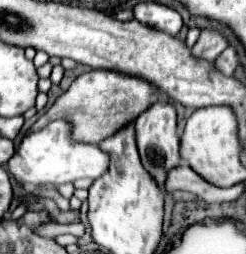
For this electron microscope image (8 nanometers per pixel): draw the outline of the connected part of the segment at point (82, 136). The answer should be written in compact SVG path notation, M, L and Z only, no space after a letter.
M91 69L91 71L85 71L83 75L79 75L71 83L71 87L63 95L57 97L53 107L49 111L45 111L29 127L27 133L43 129L55 119L63 119L71 125L71 139L73 141L97 145L99 141L113 135L123 125L127 125L129 121L135 121L137 115L143 113L151 105L153 93L155 93L155 87L149 85L147 81L143 81L143 79L129 77L129 75L123 75L123 73L117 73L117 71L103 71L103 69L93 71Z

